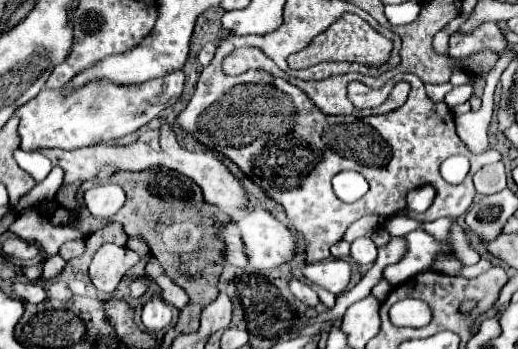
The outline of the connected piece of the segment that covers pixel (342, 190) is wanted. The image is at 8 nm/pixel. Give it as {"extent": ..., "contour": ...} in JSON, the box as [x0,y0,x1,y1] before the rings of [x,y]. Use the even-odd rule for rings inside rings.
{"extent":[333,171,369,203],"contour":[[[343,171],[337,177],[333,177],[335,195],[349,203],[353,203],[355,199],[361,199],[367,193],[367,187],[369,187],[369,183],[357,171]]]}

